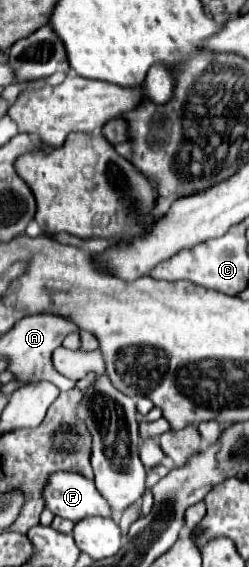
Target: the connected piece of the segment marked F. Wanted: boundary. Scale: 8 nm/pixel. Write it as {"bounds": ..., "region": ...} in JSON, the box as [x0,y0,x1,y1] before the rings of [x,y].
{"bounds":[43,472,111,522],"region":[[[59,472],[47,478],[43,502],[45,508],[53,512],[53,516],[73,522],[79,522],[87,516],[111,516],[111,508],[95,488],[93,480],[73,472]]]}

